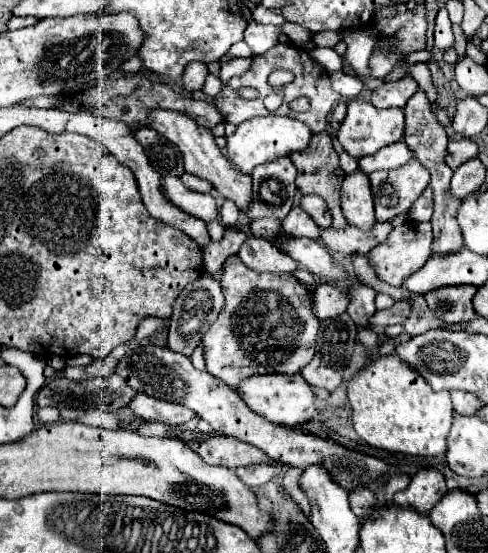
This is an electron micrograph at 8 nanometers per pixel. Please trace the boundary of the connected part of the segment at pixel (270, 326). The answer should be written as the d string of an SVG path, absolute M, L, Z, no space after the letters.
M230 256L230 260L226 260L220 284L224 290L224 306L220 310L218 320L210 326L210 330L202 336L200 342L200 348L204 350L206 358L206 370L212 376L220 378L230 388L236 388L240 380L252 374L296 374L300 372L300 368L306 366L306 362L312 360L320 322L310 312L312 294L302 288L302 284L298 284L286 272L256 272L248 268L238 256Z

